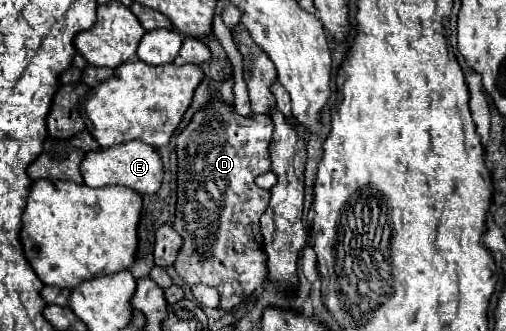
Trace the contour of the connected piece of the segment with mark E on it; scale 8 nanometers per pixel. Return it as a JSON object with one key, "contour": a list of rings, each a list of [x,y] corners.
{"contour":[[[125,141],[119,145],[111,145],[107,149],[97,149],[85,153],[81,161],[81,175],[85,185],[89,187],[105,187],[105,185],[125,185],[141,195],[155,193],[163,181],[163,163],[153,145],[143,141]]]}

